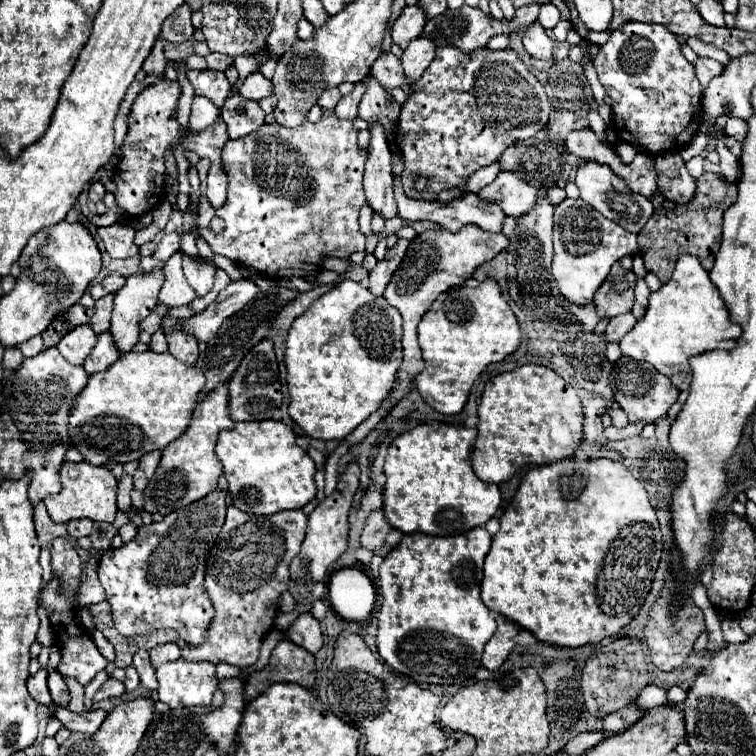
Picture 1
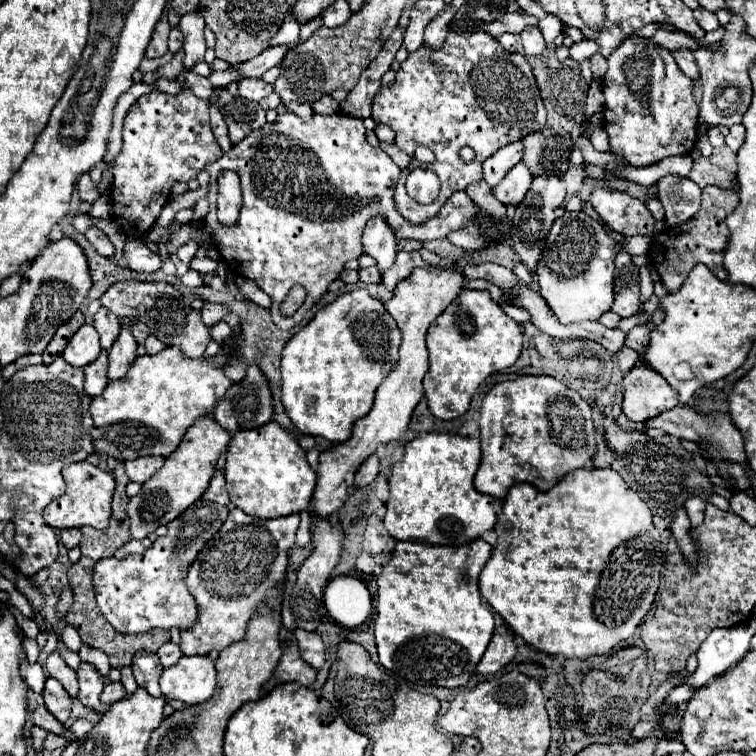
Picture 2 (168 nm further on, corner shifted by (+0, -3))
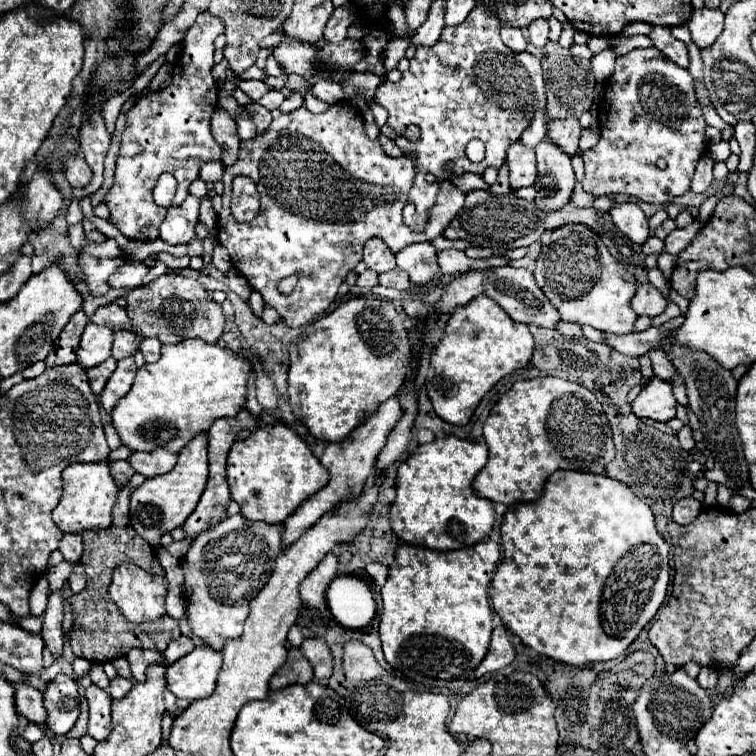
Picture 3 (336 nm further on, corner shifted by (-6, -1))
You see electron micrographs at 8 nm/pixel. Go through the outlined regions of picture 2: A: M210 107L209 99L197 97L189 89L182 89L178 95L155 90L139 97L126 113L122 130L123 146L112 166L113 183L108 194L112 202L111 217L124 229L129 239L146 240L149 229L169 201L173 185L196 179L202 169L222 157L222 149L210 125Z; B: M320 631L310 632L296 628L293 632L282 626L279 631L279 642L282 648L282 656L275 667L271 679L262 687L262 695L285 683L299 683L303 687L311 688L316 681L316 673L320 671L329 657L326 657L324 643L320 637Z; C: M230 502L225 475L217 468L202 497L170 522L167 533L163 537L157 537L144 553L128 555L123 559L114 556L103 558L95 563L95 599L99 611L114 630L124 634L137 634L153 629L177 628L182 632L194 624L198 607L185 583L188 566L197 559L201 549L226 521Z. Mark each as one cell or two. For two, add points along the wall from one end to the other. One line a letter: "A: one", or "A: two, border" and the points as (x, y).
A: one
B: two, border (293, 631), (299, 654), (316, 671)
C: one

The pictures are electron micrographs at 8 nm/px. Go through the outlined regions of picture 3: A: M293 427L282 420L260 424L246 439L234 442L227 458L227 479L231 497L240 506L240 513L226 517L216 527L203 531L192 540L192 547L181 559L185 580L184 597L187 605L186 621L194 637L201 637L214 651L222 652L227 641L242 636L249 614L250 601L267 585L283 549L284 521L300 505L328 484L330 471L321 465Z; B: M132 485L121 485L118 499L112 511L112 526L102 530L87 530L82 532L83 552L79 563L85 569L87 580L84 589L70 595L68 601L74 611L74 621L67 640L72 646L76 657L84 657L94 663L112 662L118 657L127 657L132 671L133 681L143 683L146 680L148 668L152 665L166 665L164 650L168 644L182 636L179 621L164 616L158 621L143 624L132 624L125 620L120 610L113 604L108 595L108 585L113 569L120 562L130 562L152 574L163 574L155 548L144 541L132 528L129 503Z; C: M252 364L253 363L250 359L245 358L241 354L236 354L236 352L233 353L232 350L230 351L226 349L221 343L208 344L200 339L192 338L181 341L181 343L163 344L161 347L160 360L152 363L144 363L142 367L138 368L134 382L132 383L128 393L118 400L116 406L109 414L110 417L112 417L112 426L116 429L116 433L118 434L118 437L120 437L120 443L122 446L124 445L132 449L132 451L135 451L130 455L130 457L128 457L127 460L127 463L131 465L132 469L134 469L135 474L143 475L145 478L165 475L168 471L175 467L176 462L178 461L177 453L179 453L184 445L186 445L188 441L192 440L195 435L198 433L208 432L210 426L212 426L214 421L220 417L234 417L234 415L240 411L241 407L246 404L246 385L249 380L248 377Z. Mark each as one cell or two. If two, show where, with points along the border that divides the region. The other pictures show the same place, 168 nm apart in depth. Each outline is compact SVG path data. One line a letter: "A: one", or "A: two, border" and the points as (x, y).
A: two, border (240, 513), (252, 520), (282, 523)
B: two, border (162, 652), (155, 649), (135, 647), (127, 656)
C: two, border (135, 452), (137, 450), (149, 452), (161, 447), (176, 454)

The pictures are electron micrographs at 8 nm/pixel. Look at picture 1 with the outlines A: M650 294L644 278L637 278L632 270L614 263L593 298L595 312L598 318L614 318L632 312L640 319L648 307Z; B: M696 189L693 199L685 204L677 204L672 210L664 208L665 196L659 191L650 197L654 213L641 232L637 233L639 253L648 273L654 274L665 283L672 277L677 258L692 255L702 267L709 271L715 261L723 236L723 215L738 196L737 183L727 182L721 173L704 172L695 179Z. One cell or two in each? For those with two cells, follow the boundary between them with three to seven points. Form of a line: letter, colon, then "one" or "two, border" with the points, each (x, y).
A: two, border (637, 278), (633, 289), (634, 301), (631, 311)
B: one

